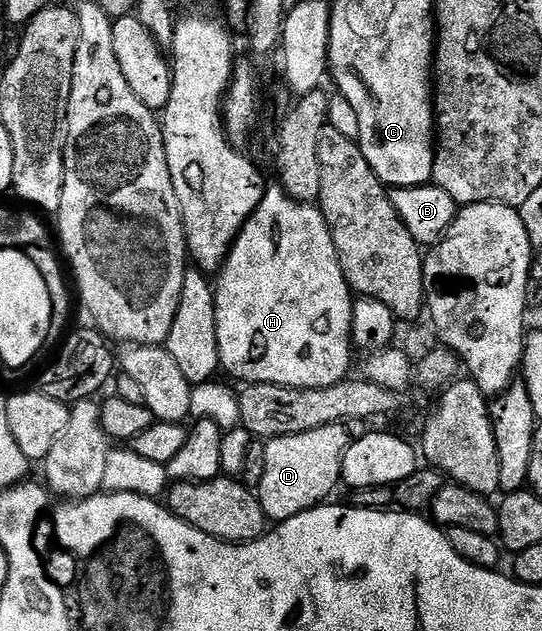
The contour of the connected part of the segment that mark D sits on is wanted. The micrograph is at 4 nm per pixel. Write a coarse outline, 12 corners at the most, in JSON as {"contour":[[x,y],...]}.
{"contour":[[335,422],[273,438],[258,487],[279,524],[341,485],[350,441]]}

